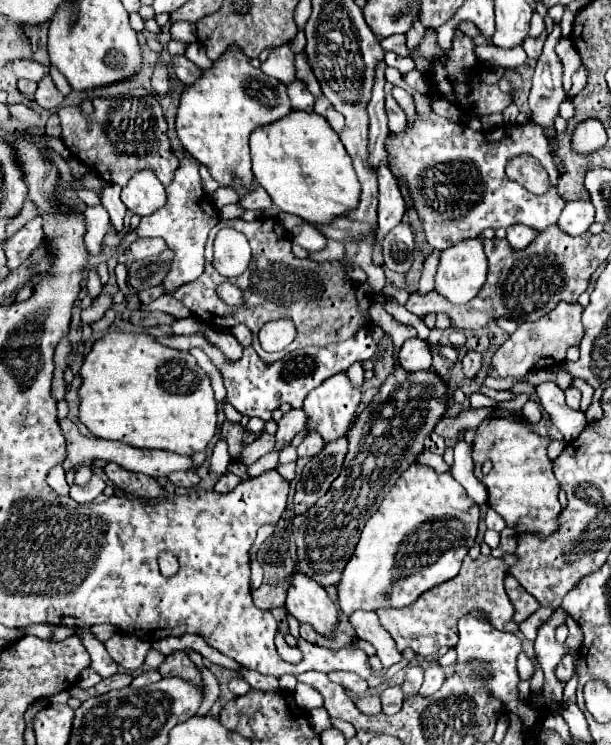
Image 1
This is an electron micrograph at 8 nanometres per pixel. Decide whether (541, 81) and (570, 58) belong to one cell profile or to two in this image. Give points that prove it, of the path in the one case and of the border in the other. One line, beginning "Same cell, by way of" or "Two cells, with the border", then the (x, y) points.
Two cells, with the border (563, 38), (556, 44), (554, 50), (563, 68), (563, 89), (567, 93)

